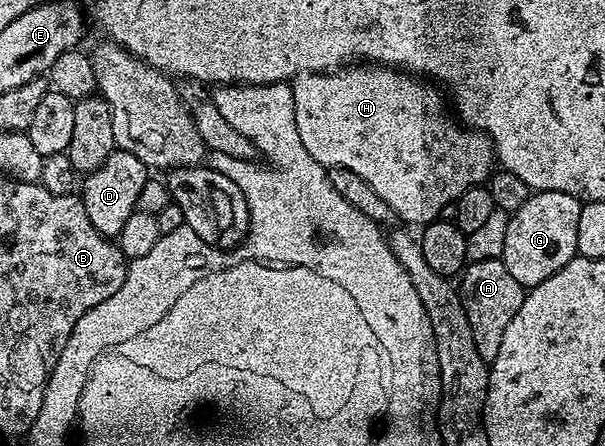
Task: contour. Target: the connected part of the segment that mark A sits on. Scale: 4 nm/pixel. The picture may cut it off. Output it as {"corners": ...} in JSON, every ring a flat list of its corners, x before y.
{"corners":[[500,258,471,261,461,274,461,292,465,303,465,315,469,315,469,327,473,327,473,343,477,343,477,351,481,359,490,362,497,359,497,351,501,343,505,343,505,330,517,315,517,307,521,307,525,287,513,279,509,267]]}

